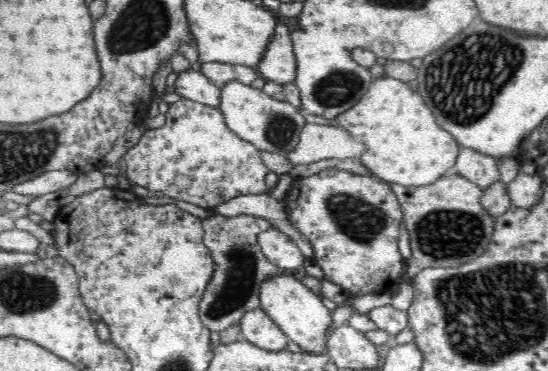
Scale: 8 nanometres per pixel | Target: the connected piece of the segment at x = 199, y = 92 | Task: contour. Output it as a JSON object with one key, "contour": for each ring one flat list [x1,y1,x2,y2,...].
{"contour":[[191,66,186,72,177,72,174,91,190,101,219,107,219,87,215,86,197,66]]}

